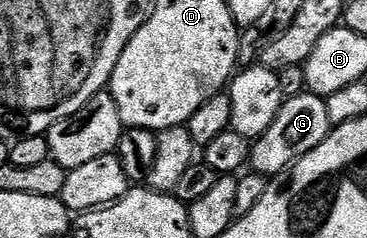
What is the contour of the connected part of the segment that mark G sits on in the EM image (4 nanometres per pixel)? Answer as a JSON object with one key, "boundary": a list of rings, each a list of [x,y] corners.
{"boundary":[[[303,92],[297,94],[295,98],[285,99],[268,132],[261,134],[251,145],[249,169],[255,174],[267,176],[289,170],[292,163],[320,145],[329,136],[331,129],[325,97]]]}

